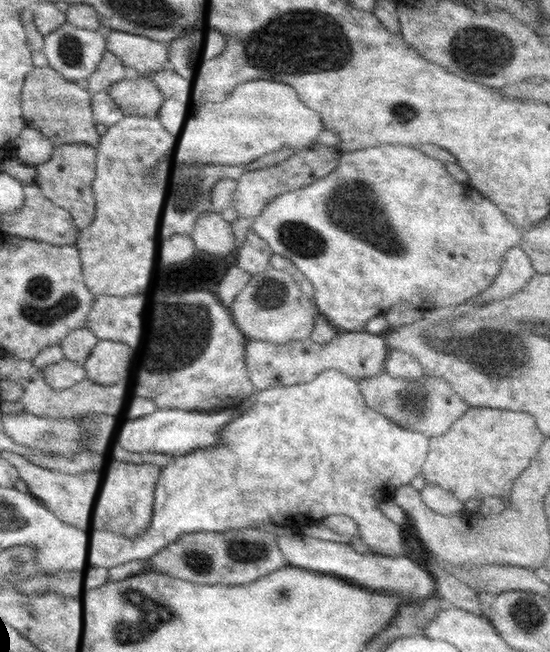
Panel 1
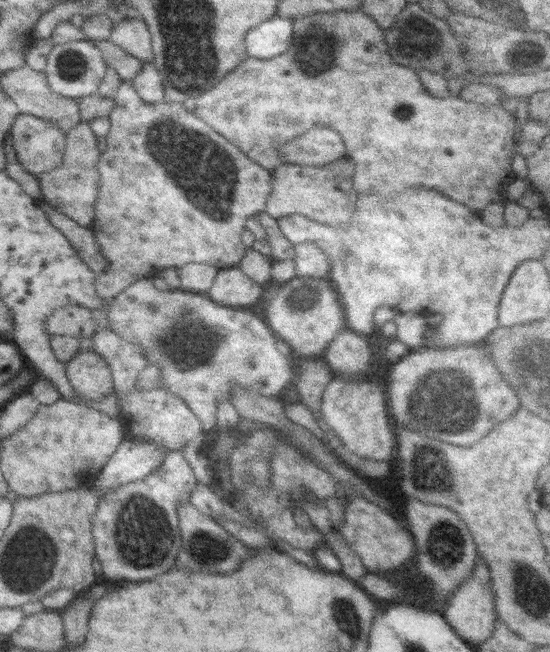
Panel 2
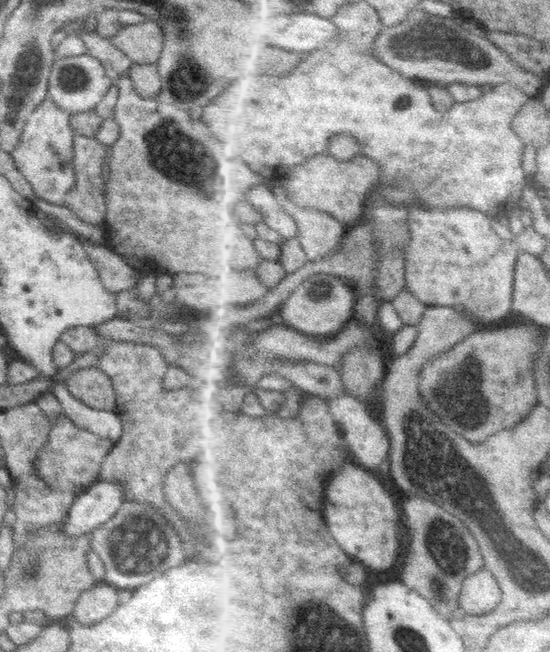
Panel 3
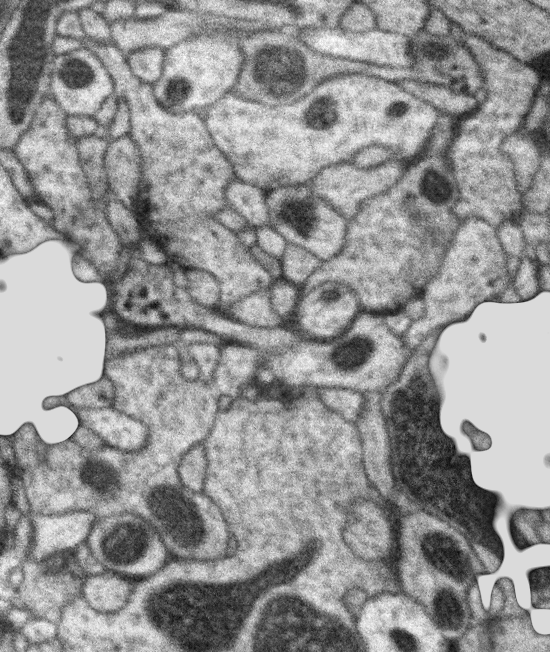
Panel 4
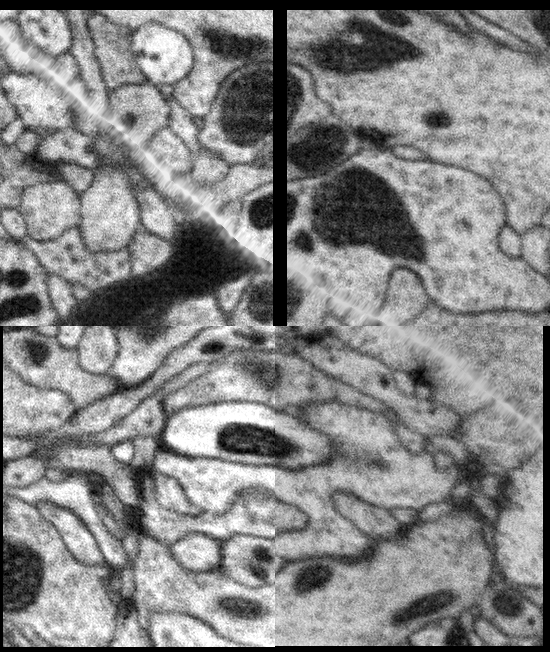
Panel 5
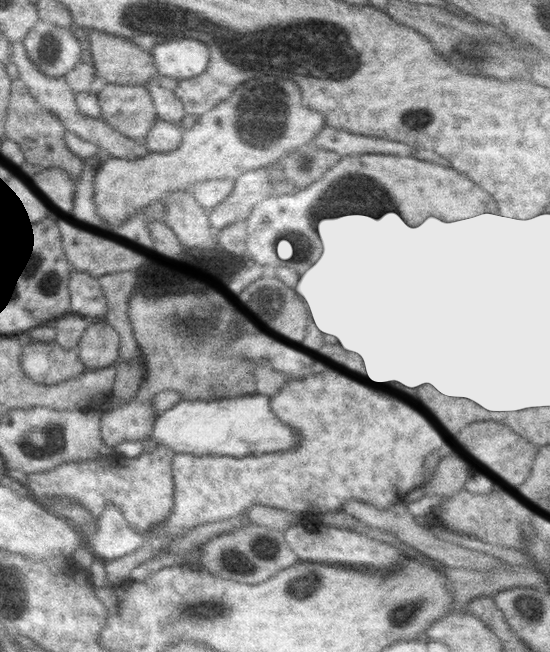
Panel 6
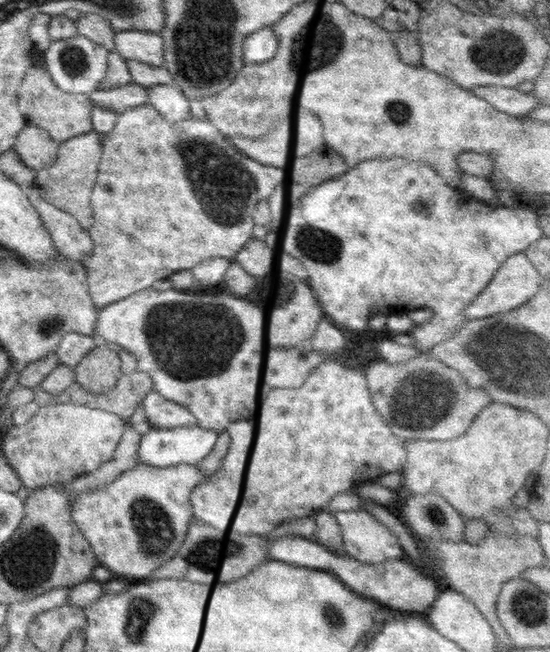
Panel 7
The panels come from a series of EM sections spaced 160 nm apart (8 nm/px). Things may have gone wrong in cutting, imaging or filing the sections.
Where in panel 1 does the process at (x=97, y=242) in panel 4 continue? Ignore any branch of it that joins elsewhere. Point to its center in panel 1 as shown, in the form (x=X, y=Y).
(x=33, y=148)

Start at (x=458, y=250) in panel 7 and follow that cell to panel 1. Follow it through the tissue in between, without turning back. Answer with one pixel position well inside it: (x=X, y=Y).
(x=390, y=227)

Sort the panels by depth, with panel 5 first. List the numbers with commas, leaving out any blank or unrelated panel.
5, 6, 1, 7, 2, 3, 4

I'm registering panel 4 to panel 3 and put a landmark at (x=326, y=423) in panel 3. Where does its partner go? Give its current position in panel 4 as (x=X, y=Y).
(x=326, y=430)

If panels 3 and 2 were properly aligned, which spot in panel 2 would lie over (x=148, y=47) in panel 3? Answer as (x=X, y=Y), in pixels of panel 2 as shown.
(x=148, y=40)

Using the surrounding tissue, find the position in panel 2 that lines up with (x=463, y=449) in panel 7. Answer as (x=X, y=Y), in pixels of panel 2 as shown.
(x=470, y=451)

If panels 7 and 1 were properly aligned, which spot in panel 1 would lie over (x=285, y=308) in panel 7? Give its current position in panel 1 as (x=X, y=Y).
(x=290, y=311)

